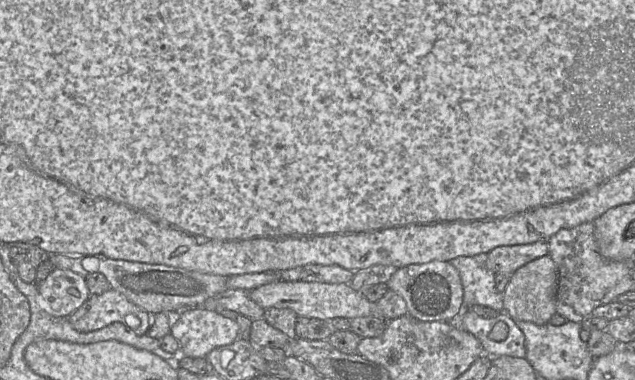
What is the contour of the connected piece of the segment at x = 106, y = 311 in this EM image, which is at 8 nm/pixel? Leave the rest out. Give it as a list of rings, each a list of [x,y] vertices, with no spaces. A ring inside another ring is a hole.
[[[109,289],[89,298],[69,317],[74,329],[80,332],[96,331],[114,322],[123,323],[136,335],[145,335],[152,315],[130,302],[120,292]]]

